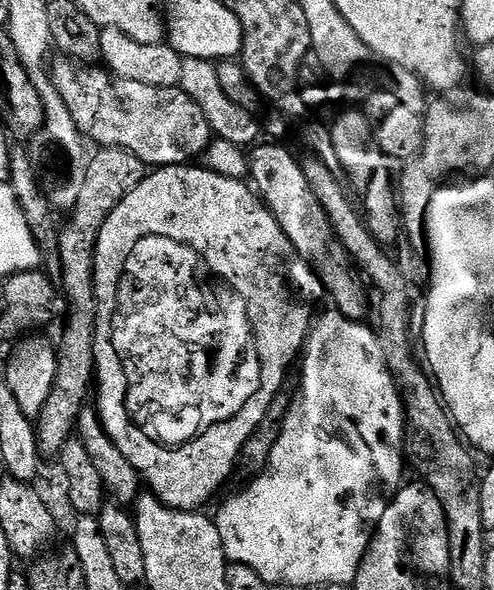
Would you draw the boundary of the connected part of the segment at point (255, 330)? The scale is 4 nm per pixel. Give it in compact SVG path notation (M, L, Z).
M173 164L173 165L170 165L170 166L159 166L159 167L156 167L156 168L155 168L155 169L154 169L154 170L151 170L151 171L148 171L148 172L147 172L147 173L146 173L146 175L144 175L144 177L143 177L143 181L142 181L142 182L141 182L141 183L139 183L139 185L137 185L137 187L135 187L135 188L134 188L134 190L132 190L132 191L131 191L131 193L130 193L130 194L129 194L129 195L127 195L127 196L126 196L126 198L124 198L124 199L123 199L123 201L121 201L121 202L120 202L120 204L119 204L119 205L118 205L118 206L117 206L117 207L115 207L115 209L114 209L114 210L113 210L113 214L109 214L109 218L108 218L108 219L107 219L107 221L106 221L106 222L105 222L105 226L101 226L101 234L100 234L100 235L99 235L99 237L98 237L98 238L97 238L97 250L96 250L96 251L95 251L95 289L96 289L96 290L97 290L97 298L98 298L98 299L99 299L99 301L100 301L100 302L102 302L102 303L103 303L103 304L104 304L104 305L107 305L107 304L111 304L111 303L113 303L113 302L114 302L114 300L115 300L115 299L117 299L117 298L118 298L118 296L119 296L119 288L121 288L121 282L120 282L120 281L119 281L119 260L123 260L123 252L127 252L127 248L131 248L131 240L135 240L135 236L140 236L140 237L141 237L141 238L142 238L142 239L143 239L143 238L145 238L145 237L146 237L146 236L151 236L151 235L159 235L159 236L167 236L167 237L169 237L169 238L170 238L170 239L173 239L173 240L175 240L175 241L177 241L177 242L178 242L178 244L179 244L179 245L183 245L183 246L185 246L185 247L187 247L187 248L189 248L189 249L191 249L191 251L192 251L192 253L194 253L194 255L195 255L195 256L196 256L196 257L198 257L198 259L199 259L199 256L200 256L200 258L201 258L201 259L203 259L203 260L204 260L204 262L205 262L205 263L207 263L207 264L208 264L208 266L209 266L209 267L211 267L211 268L215 268L215 267L219 267L219 272L220 272L220 274L221 274L221 275L223 275L223 276L227 276L227 280L228 280L228 282L229 282L229 283L231 283L231 284L235 284L235 292L236 292L236 294L237 294L237 295L239 295L239 296L240 296L240 298L241 298L241 299L243 299L243 304L244 304L244 306L245 306L245 307L247 307L247 315L245 315L245 316L246 316L246 319L247 319L247 320L248 320L248 321L249 321L249 323L250 323L250 325L251 325L251 330L252 330L252 333L253 333L253 344L254 344L254 347L255 347L255 348L256 348L256 349L257 349L257 351L258 351L258 354L259 354L259 356L260 356L260 358L261 358L261 364L262 364L262 366L265 366L265 376L253 376L253 378L249 378L249 376L233 376L233 378L239 378L239 380L233 380L233 382L239 382L239 384L241 384L241 386L237 386L237 388L239 388L239 390L245 390L245 414L239 414L239 417L240 417L240 418L241 418L241 420L237 420L237 422L229 422L229 424L224 424L224 426L223 426L223 428L215 428L215 432L210 432L210 434L208 434L208 436L207 436L207 437L206 437L206 439L204 439L204 440L199 440L199 443L198 443L198 444L191 444L191 446L187 446L187 448L185 448L185 446L181 446L181 444L179 444L179 448L181 448L181 450L179 450L179 452L176 452L176 451L175 451L175 452L171 452L171 450L169 450L169 452L163 452L163 448L155 448L155 444L151 444L151 440L143 440L143 435L142 435L142 434L140 434L140 432L137 432L137 431L136 431L136 430L135 430L135 428L126 428L126 427L125 427L125 418L123 418L123 417L122 417L122 416L119 416L119 415L118 415L118 414L117 414L117 409L116 409L116 401L117 401L117 400L118 400L118 399L119 399L119 397L120 397L120 390L118 390L118 389L117 389L117 388L115 388L115 387L114 387L114 386L112 386L112 384L111 384L111 379L112 379L112 378L113 378L113 374L121 374L121 373L122 373L122 372L123 372L123 370L122 370L122 366L121 366L121 365L120 365L120 364L119 364L119 361L118 361L118 360L116 360L116 358L115 358L115 356L114 356L114 355L111 355L111 354L107 354L107 356L103 356L103 354L99 354L99 355L96 355L96 357L95 357L95 371L96 371L96 373L97 373L97 392L98 392L98 388L99 388L99 401L98 401L98 402L97 402L97 409L98 409L98 414L105 414L105 410L109 410L109 412L113 412L113 416L118 416L118 418L117 418L117 422L119 422L119 428L121 428L121 438L123 438L123 440L125 440L125 442L127 442L127 444L123 444L123 446L121 446L121 452L122 452L122 453L123 453L123 455L124 455L124 456L125 456L125 458L127 458L127 459L128 459L128 460L129 460L129 463L130 463L130 465L131 465L131 466L133 466L133 467L135 467L135 468L136 468L136 470L137 470L137 471L138 471L138 472L139 472L139 474L140 474L140 477L141 477L141 480L142 480L142 483L143 483L143 484L144 484L144 485L146 485L146 487L147 487L147 484L148 484L148 486L149 486L149 487L151 487L151 488L148 488L148 489L149 489L149 492L150 492L150 495L152 495L152 496L155 496L155 497L157 497L157 498L158 498L158 499L159 499L159 500L160 500L160 501L161 501L161 503L162 503L162 504L163 504L163 505L164 505L164 506L165 506L165 507L167 507L167 508L176 508L176 510L178 510L178 512L186 512L186 513L188 513L188 514L195 514L195 513L198 513L198 512L199 512L199 511L200 511L200 510L203 510L203 509L206 509L206 508L203 508L203 507L205 507L205 506L206 506L206 504L207 504L207 503L209 503L209 502L210 502L210 500L211 500L211 499L213 499L213 498L214 498L214 496L215 496L215 495L217 495L217 494L218 494L218 492L219 492L219 487L221 487L221 486L222 486L222 484L223 484L223 483L225 483L225 482L226 482L226 480L227 480L227 479L229 479L229 478L230 478L230 476L231 476L231 472L235 472L235 471L236 471L236 468L237 468L237 465L236 465L236 464L235 464L235 463L234 463L234 462L233 462L233 461L231 461L231 456L240 456L240 455L241 455L241 453L242 453L242 450L243 450L243 447L244 447L244 446L245 446L245 445L247 445L247 442L248 442L248 440L250 440L250 439L251 439L251 437L252 437L252 436L254 436L254 434L255 434L255 431L256 431L256 430L257 430L257 425L256 425L256 421L261 421L261 420L262 420L262 418L263 418L263 416L264 416L264 415L265 415L265 414L267 414L267 413L268 413L268 410L269 410L269 406L271 406L271 405L272 405L272 402L273 402L273 398L275 398L275 397L276 397L276 394L277 394L277 392L278 392L278 391L279 391L279 388L280 388L280 386L282 386L282 385L283 385L283 382L284 382L284 380L286 380L286 379L287 379L287 377L288 377L288 375L289 375L289 373L290 373L290 372L291 372L291 371L292 371L292 368L291 368L291 363L293 363L293 362L294 362L294 360L295 360L295 359L296 359L296 360L295 360L295 363L296 363L296 361L298 361L298 360L299 360L299 359L300 359L300 356L301 356L301 353L302 353L302 352L303 352L303 351L304 351L304 348L305 348L305 345L306 345L306 343L307 343L307 341L308 341L308 339L309 339L309 337L310 337L310 334L311 334L311 330L312 330L312 327L313 327L313 315L312 315L312 316L311 316L311 312L310 312L310 310L309 310L309 309L307 309L307 304L306 304L306 302L305 302L305 301L303 301L303 296L304 296L304 298L305 298L305 299L307 299L307 300L315 300L315 299L317 299L317 298L318 298L318 296L320 296L320 297L322 297L322 296L323 296L323 295L324 295L324 291L323 291L323 283L321 283L321 282L320 282L320 281L319 281L319 279L317 279L317 277L316 277L316 276L315 276L315 271L314 271L314 269L312 269L312 268L311 268L311 267L310 267L310 265L308 265L308 264L307 264L307 263L306 263L306 261L304 261L304 260L303 260L303 258L302 258L302 256L301 256L301 254L299 254L299 253L298 253L298 250L296 250L296 249L295 249L295 248L294 248L294 246L293 246L293 242L291 242L291 241L290 241L290 240L289 240L289 238L287 238L287 237L286 237L286 234L285 234L285 231L284 231L284 230L283 230L283 229L282 229L282 228L281 228L281 226L280 226L280 225L279 225L279 224L278 224L278 222L277 222L277 218L275 218L275 217L274 217L274 215L273 215L273 213L272 213L272 212L271 212L271 211L270 211L270 209L269 209L269 208L268 208L268 207L267 207L267 205L265 205L265 203L264 203L264 202L263 202L263 200L262 200L262 199L260 199L260 197L259 197L259 196L258 196L258 195L256 195L256 193L255 193L255 192L254 192L254 191L252 191L252 189L251 189L251 188L250 188L250 187L248 187L248 188L249 188L249 189L247 189L247 188L246 188L246 186L245 186L245 185L246 185L246 183L244 183L244 181L243 181L243 180L234 180L234 179L233 179L233 178L225 178L225 177L224 177L224 176L222 176L222 175L221 175L221 174L217 174L217 173L216 173L216 172L210 172L210 170L208 170L208 169L207 169L207 168L206 168L206 166L199 166L199 168L191 168L191 167L195 167L195 166L188 166L188 165L187 165L187 164Z

